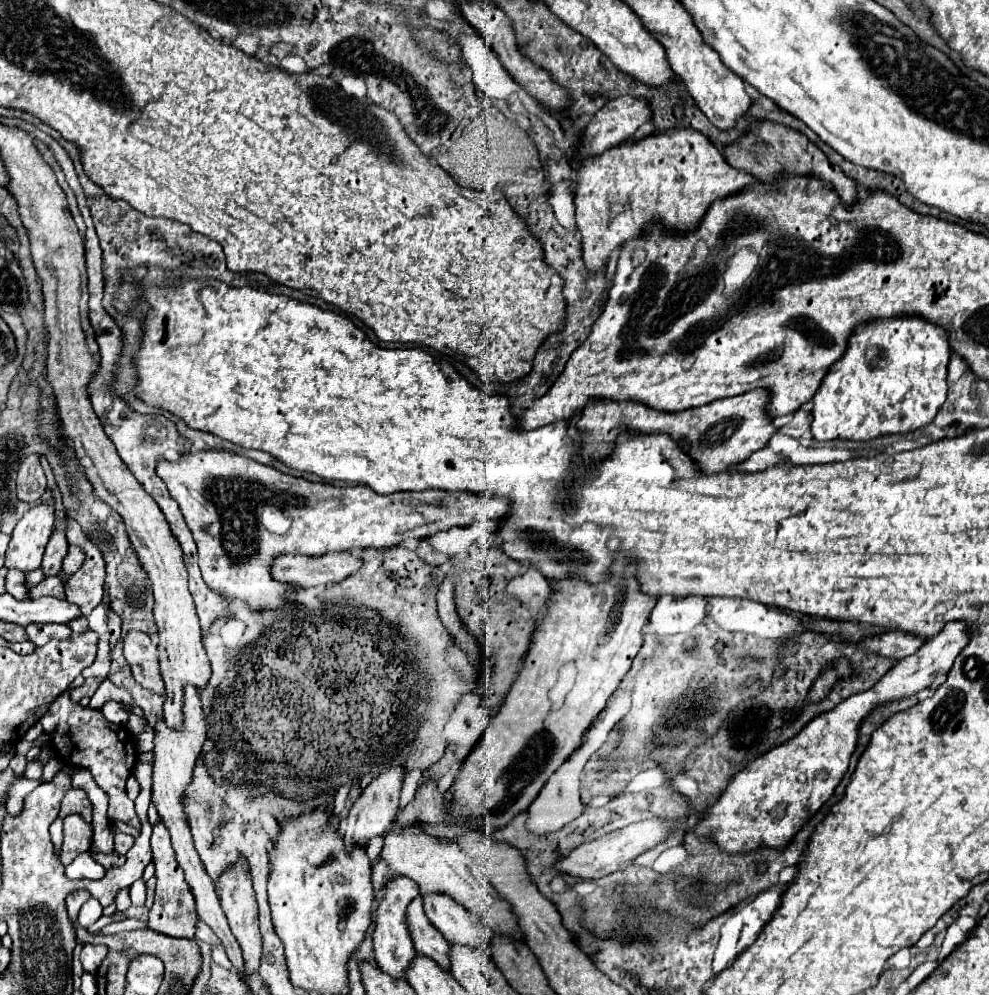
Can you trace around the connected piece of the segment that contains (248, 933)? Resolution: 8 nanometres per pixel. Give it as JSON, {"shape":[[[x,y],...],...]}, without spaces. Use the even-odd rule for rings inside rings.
{"shape":[[[236,866],[236,868],[226,870],[220,876],[218,888],[220,888],[220,892],[218,892],[220,904],[222,904],[222,910],[224,910],[226,918],[228,918],[228,926],[230,926],[232,934],[236,936],[236,940],[238,940],[238,944],[242,948],[246,976],[252,974],[252,972],[258,972],[260,956],[262,956],[262,938],[260,938],[260,932],[258,932],[258,906],[256,906],[252,880],[250,880],[250,874],[248,874],[246,866]]]}

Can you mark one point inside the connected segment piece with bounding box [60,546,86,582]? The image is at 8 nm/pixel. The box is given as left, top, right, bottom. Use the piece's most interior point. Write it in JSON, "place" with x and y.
{"place":[75,557]}

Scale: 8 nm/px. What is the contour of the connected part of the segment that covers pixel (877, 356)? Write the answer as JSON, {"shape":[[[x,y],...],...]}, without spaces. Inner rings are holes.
{"shape":[[[884,318],[884,322],[868,322],[848,340],[844,356],[830,366],[828,376],[814,394],[812,434],[816,440],[872,440],[882,434],[910,432],[932,422],[946,398],[946,372],[950,360],[948,332],[940,326],[924,322],[924,318]]]}

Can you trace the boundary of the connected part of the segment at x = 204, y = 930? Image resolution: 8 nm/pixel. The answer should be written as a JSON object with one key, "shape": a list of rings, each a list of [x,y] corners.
{"shape":[[[198,920],[198,924],[196,924],[196,934],[194,934],[198,940],[204,940],[204,942],[208,942],[210,946],[220,946],[220,940],[216,938],[216,934],[212,934],[212,930],[210,930],[210,926],[206,926],[202,920]]]}

